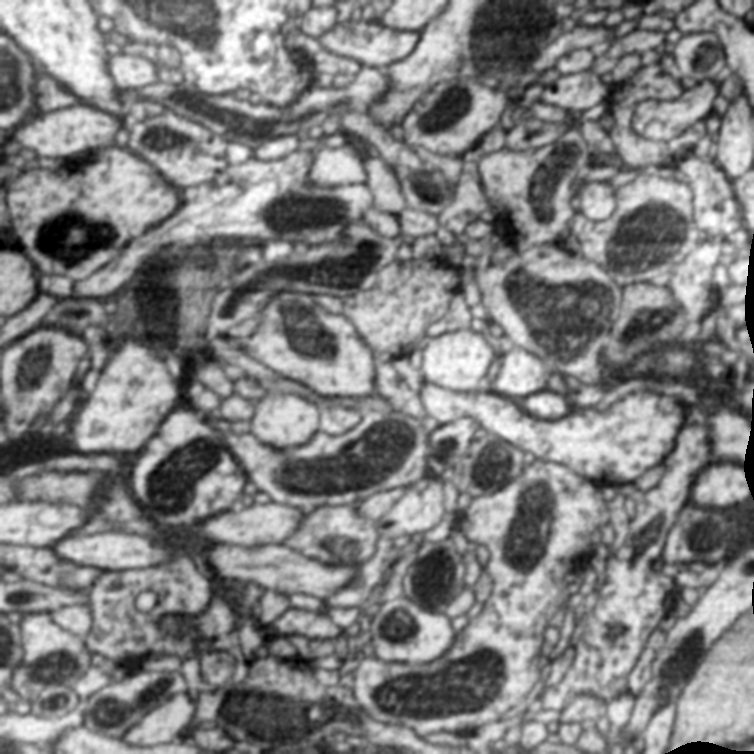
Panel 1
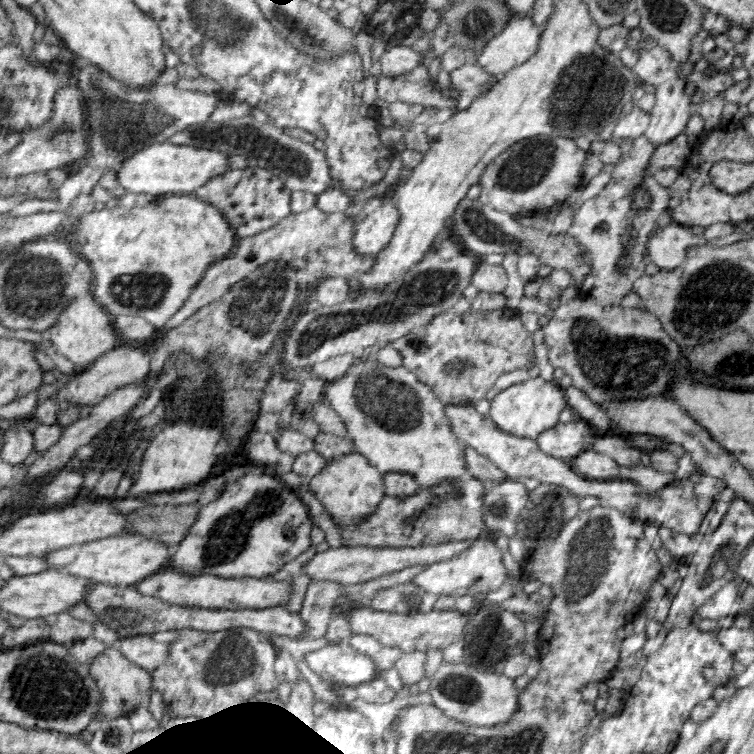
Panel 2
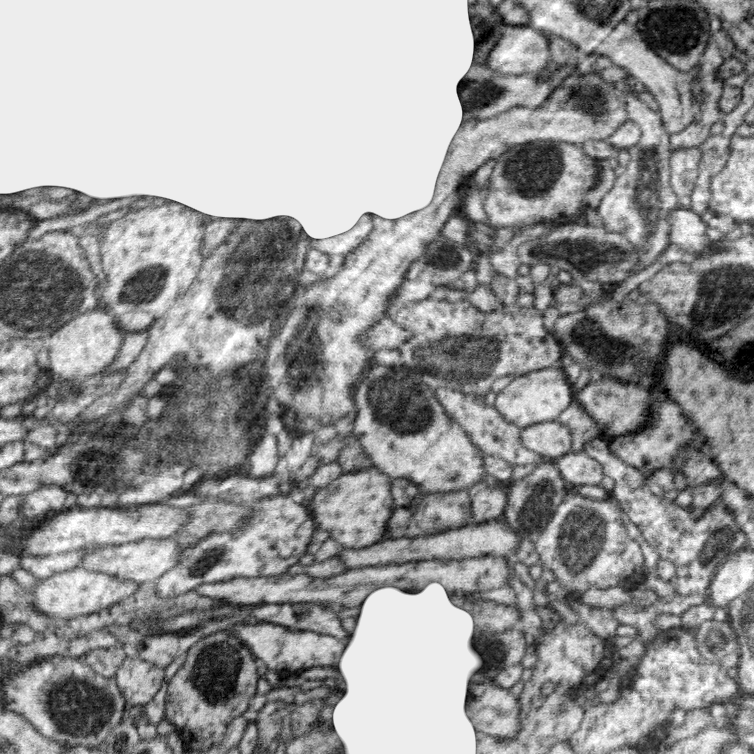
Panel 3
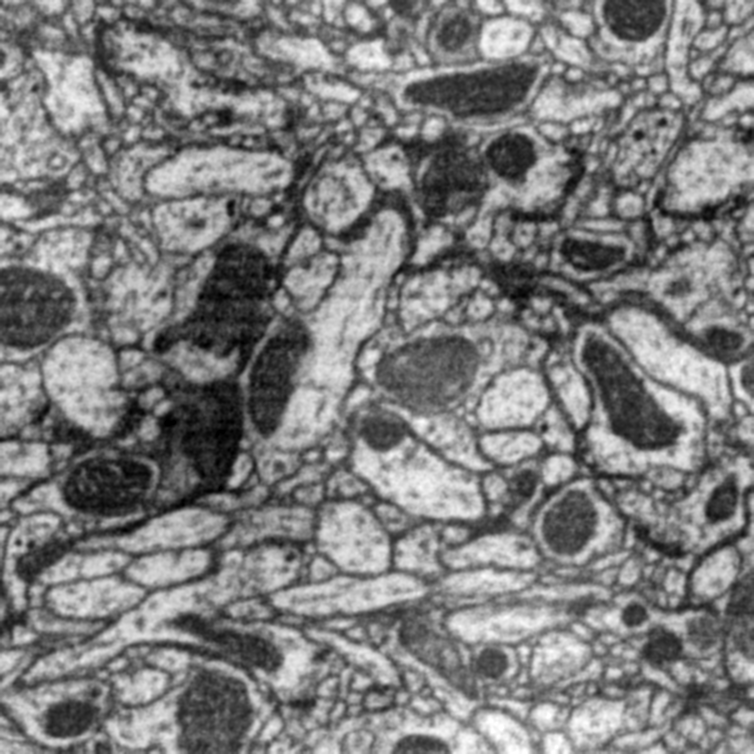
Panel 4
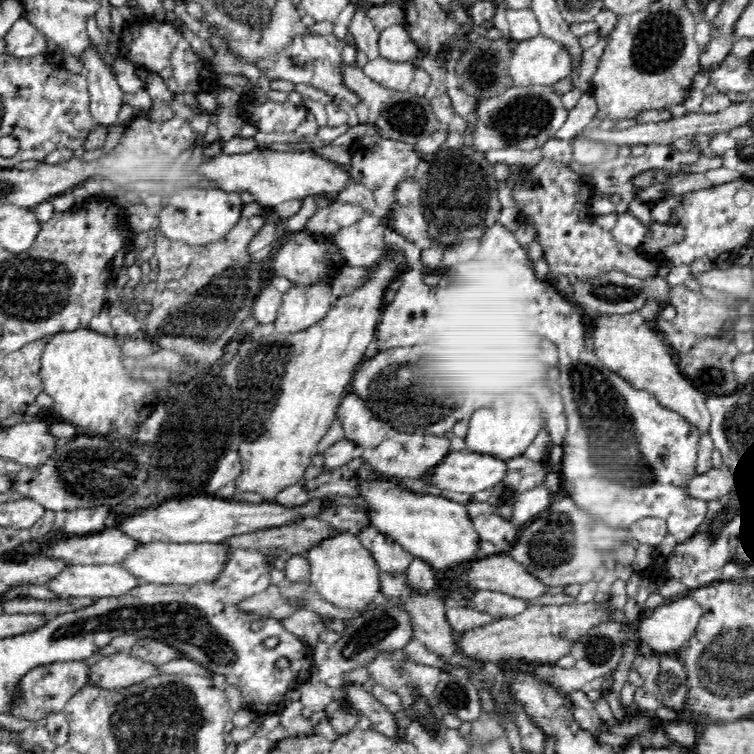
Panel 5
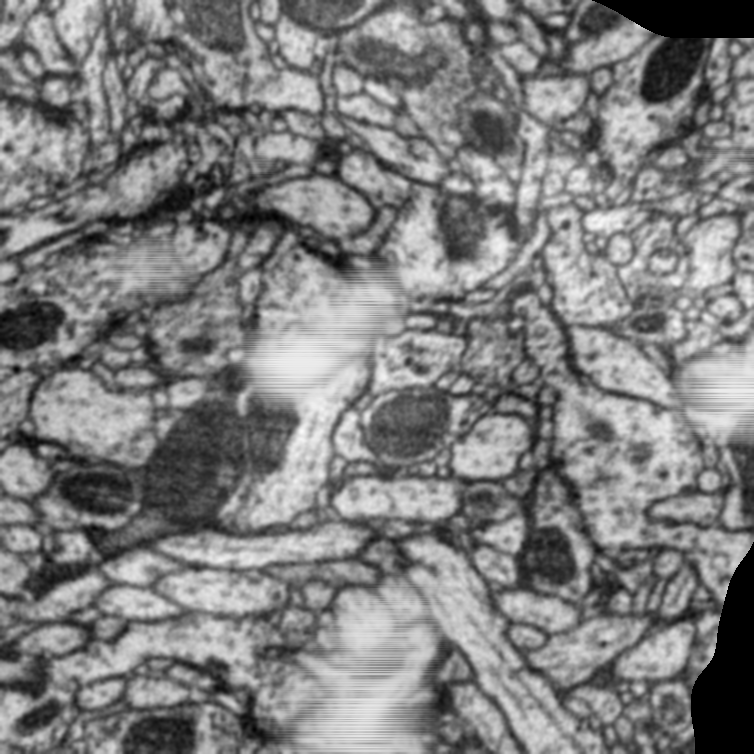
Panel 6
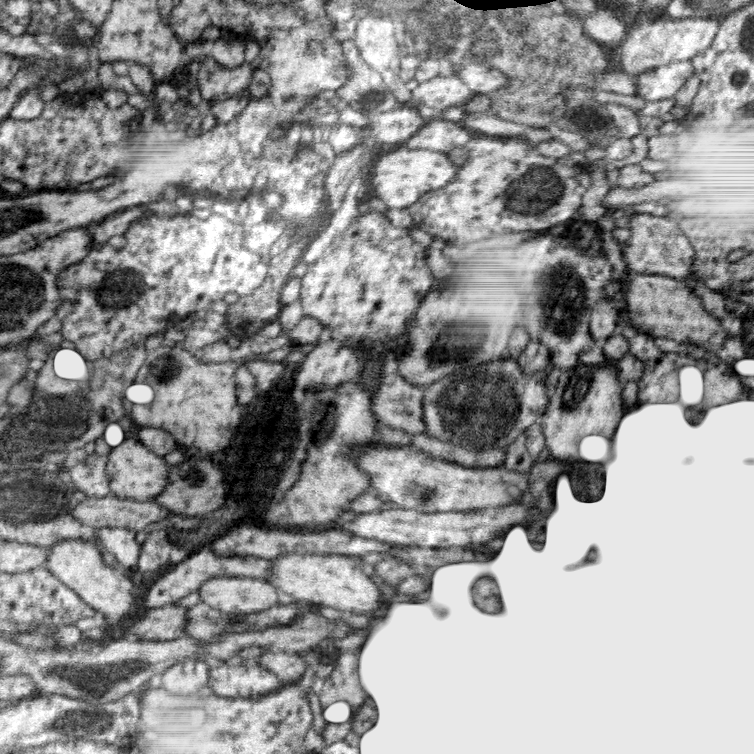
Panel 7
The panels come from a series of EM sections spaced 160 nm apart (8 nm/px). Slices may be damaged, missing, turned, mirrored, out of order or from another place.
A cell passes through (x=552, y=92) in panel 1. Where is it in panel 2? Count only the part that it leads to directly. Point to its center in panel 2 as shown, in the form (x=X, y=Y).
(x=656, y=68)

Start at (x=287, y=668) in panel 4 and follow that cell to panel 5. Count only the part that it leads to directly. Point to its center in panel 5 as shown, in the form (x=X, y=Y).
(x=202, y=621)

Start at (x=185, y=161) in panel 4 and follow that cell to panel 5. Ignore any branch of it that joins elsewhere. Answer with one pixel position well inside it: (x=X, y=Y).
(x=272, y=177)

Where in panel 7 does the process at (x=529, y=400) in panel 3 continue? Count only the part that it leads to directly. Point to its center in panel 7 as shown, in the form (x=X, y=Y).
(x=582, y=417)

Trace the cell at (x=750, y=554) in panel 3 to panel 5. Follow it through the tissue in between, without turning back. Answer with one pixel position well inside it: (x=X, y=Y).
(x=666, y=629)

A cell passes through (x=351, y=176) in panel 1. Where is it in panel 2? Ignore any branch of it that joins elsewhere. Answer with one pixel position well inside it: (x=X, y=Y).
(x=373, y=235)

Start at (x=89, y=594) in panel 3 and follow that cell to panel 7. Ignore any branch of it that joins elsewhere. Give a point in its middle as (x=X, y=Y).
(x=241, y=596)

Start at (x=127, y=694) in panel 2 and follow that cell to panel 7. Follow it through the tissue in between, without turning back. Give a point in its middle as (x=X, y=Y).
(x=241, y=681)

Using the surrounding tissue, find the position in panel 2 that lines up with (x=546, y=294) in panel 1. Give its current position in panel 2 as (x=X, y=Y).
(x=613, y=349)

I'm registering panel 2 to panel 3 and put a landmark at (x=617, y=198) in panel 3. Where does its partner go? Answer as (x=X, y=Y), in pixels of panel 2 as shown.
(x=606, y=197)

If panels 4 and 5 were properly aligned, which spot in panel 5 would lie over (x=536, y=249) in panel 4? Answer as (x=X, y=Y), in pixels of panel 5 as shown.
(x=538, y=276)

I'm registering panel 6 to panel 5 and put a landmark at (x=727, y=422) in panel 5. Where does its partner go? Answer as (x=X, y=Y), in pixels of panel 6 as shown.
(x=731, y=442)

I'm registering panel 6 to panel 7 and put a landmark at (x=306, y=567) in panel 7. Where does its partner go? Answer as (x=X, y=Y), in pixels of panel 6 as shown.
(x=243, y=588)

